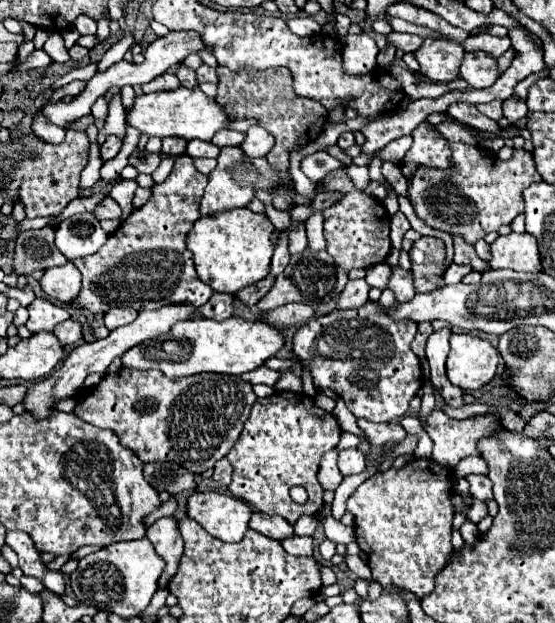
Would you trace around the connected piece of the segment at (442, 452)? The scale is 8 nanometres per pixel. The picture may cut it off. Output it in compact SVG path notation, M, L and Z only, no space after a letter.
M435 410L429 418L427 418L427 424L425 424L425 430L429 432L431 440L433 440L433 460L441 466L447 466L447 468L455 468L463 458L467 456L481 456L479 448L477 448L477 442L481 438L489 438L497 432L503 430L503 422L501 422L501 416L495 414L495 412L487 412L487 414L479 414L479 416L473 416L473 418L465 418L465 420L455 420L455 418L449 418L443 410Z

